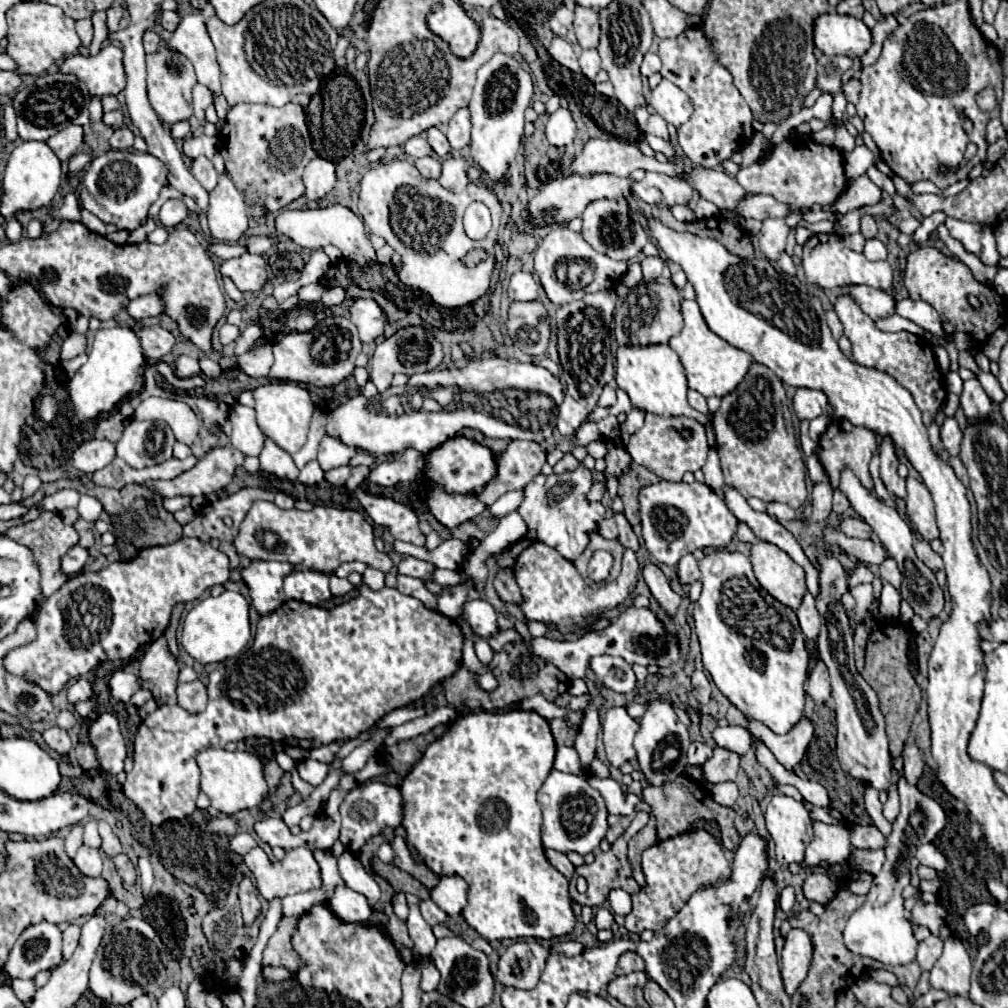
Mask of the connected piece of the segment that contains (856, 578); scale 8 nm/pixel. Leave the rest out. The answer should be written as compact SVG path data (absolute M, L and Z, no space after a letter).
M857 564L857 570L855 570L855 574L849 578L849 588L857 586L857 584L871 582L871 580L873 580L873 574L871 574L871 570L869 570L865 564Z

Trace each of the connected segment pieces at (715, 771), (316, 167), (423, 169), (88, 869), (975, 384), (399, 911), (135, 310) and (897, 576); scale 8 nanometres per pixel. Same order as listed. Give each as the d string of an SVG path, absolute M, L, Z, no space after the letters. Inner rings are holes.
M715 748L713 758L707 760L703 766L703 774L705 778L709 778L709 782L735 780L737 770L739 770L739 756L723 748Z
M313 158L303 172L305 196L315 202L327 196L335 188L335 182L337 182L335 166L323 158Z
M419 158L419 160L415 160L415 166L417 166L417 170L425 176L425 178L439 178L441 176L441 162L439 160L435 160L435 158Z
M81 846L81 848L77 850L73 862L77 864L77 868L79 868L85 876L99 876L99 874L101 874L101 868L103 868L101 850L89 848L89 846Z
M977 378L965 380L963 382L963 392L961 392L961 408L967 416L969 422L973 420L987 420L993 414L993 404L987 392L981 388Z
M399 892L399 894L395 894L393 896L393 910L395 910L395 914L399 916L399 918L407 918L407 914L409 914L409 908L407 908L407 902L405 902L405 894L403 892Z
M163 290L161 294L159 292L151 292L151 294L145 294L145 296L139 296L137 300L131 300L127 310L129 314L135 318L135 320L143 320L147 316L159 316L165 308L165 302L163 302Z
M887 556L885 562L879 566L879 576L881 576L883 580L891 582L897 590L901 588L901 570L899 570L897 562L895 562L891 556Z

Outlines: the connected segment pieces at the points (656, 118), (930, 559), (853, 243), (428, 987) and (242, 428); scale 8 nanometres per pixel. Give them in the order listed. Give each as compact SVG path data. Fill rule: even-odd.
M651 114L651 116L649 116L649 122L647 122L645 132L651 132L651 134L657 134L657 137L670 140L667 122L665 122L665 120L663 120L659 114Z
M917 540L915 552L917 552L917 558L919 558L927 568L931 568L933 572L943 570L943 560L941 560L941 556L939 556L937 552L933 552L933 548L929 546L927 540Z
M861 232L849 234L849 236L845 236L843 240L845 240L845 244L847 244L851 250L855 250L855 252L863 252L863 246L865 246L865 236L863 236Z
M433 964L425 966L421 972L421 992L431 992L437 988L437 984L439 984L439 970Z
M235 404L231 406L231 444L247 456L259 456L263 448L263 432L257 426L257 416L253 408Z

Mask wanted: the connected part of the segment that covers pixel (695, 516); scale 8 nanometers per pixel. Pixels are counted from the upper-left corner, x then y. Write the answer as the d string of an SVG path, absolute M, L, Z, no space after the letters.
M661 480L659 484L651 484L641 490L639 502L645 546L657 562L663 562L667 566L675 566L683 554L699 548L723 550L737 534L737 518L727 510L723 500L703 482L685 484Z

